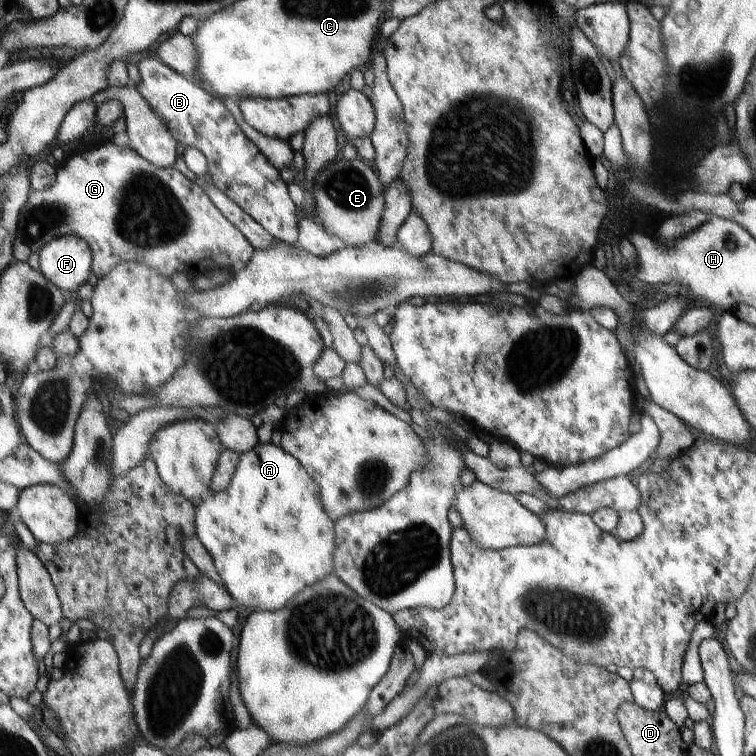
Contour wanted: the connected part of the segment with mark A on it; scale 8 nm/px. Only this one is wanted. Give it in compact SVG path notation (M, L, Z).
M259 441L252 450L240 454L238 466L236 466L232 480L230 480L230 484L228 484L226 490L209 492L202 499L194 503L195 536L210 554L218 576L222 580L222 585L236 602L237 607L242 605L246 606L246 608L256 608L256 610L280 610L280 608L287 606L288 602L296 594L304 590L304 588L320 582L326 574L333 573L332 550L334 550L334 522L324 512L324 506L322 506L319 495L320 490L318 490L316 482L312 482L312 478L308 476L304 468L300 465L300 462L294 456L287 454L280 446L276 446L272 442L270 444L261 444Z

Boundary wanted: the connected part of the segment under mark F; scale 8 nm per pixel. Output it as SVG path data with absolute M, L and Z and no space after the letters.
M74 234L52 240L39 255L40 272L64 293L76 291L92 276L92 250Z

